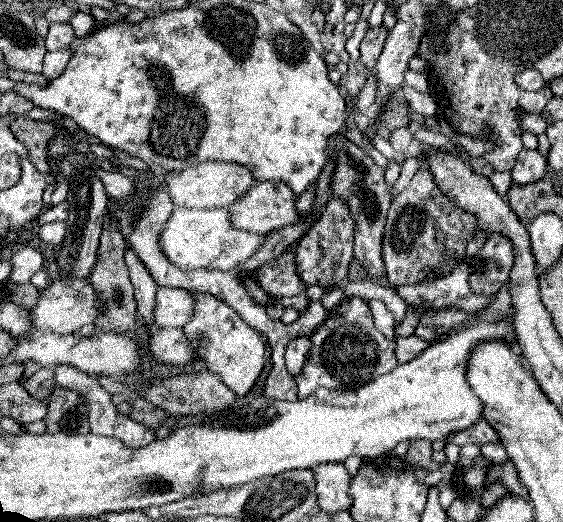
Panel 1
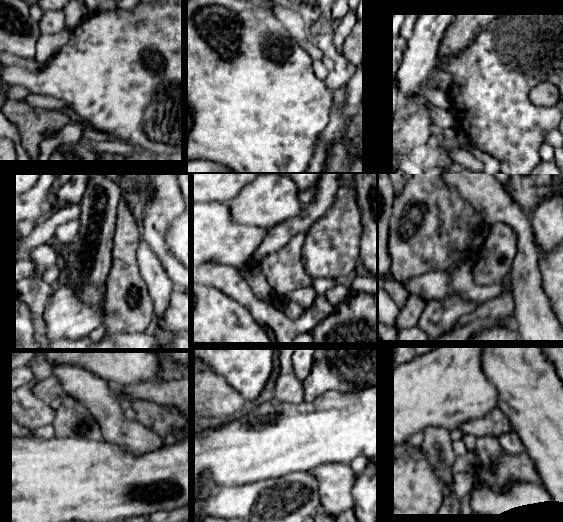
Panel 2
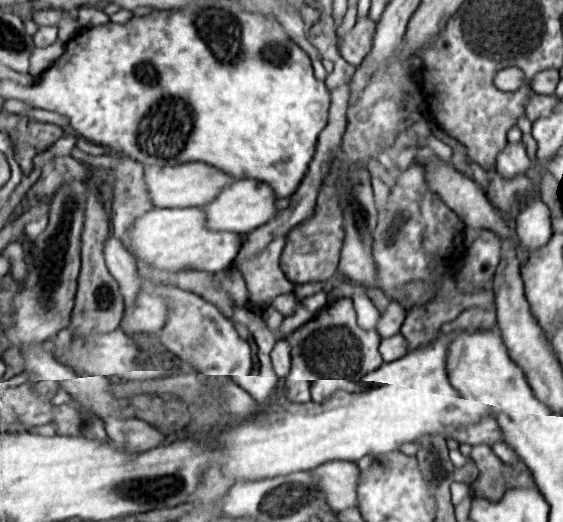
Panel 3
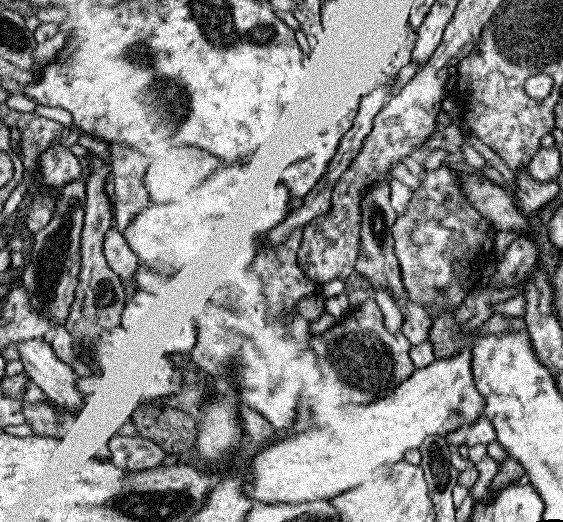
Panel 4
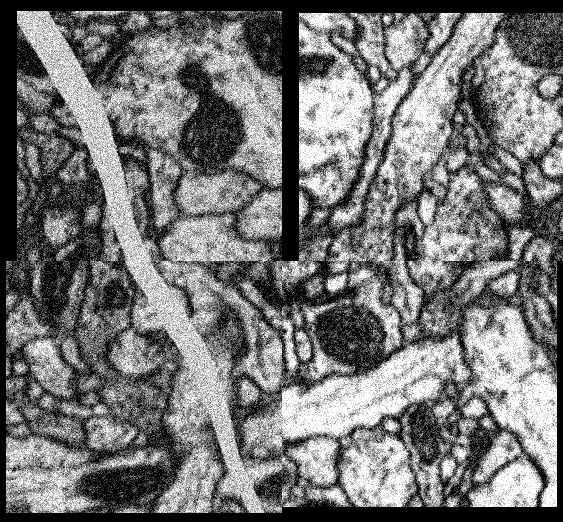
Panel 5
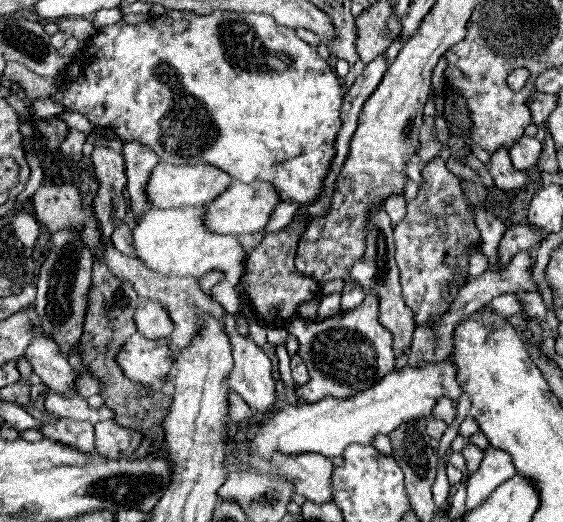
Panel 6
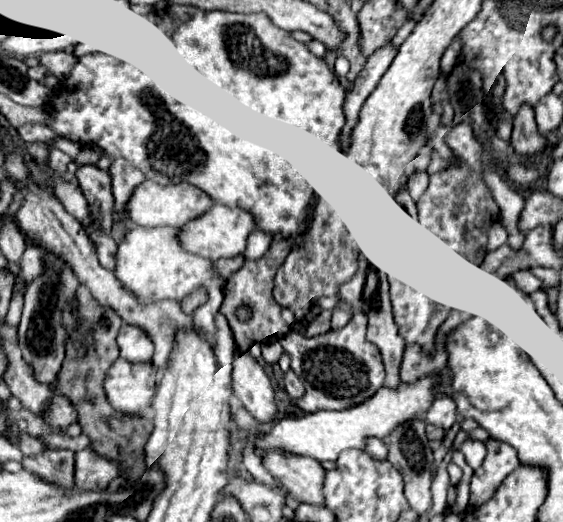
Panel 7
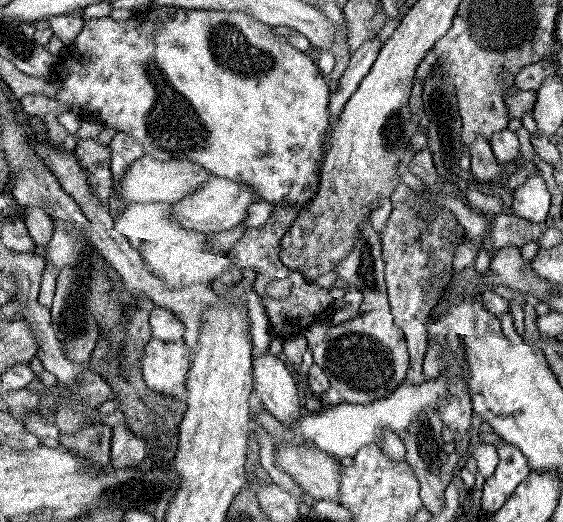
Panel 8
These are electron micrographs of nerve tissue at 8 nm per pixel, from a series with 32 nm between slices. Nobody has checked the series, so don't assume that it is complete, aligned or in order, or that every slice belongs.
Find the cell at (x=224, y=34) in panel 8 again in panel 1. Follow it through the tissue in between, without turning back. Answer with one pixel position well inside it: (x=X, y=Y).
(x=227, y=79)

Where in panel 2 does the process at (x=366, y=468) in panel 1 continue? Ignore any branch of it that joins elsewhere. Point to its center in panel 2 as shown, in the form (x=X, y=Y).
(x=399, y=485)

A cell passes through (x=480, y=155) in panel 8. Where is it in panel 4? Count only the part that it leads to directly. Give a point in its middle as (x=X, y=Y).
(x=531, y=196)

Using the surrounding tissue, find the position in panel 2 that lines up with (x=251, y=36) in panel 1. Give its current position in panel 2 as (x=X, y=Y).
(x=237, y=33)

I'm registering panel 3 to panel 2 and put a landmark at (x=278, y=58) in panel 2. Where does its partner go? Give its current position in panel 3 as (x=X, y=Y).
(x=277, y=60)

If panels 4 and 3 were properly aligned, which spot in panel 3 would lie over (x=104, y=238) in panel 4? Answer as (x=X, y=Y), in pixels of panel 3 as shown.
(x=102, y=241)

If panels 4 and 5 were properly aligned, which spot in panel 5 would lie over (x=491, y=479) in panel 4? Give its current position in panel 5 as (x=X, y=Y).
(x=486, y=456)

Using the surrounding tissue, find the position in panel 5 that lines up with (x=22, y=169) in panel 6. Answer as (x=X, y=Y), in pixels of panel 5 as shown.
(x=27, y=185)

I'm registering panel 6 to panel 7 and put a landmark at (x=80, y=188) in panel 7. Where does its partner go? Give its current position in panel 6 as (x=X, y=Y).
(x=94, y=169)

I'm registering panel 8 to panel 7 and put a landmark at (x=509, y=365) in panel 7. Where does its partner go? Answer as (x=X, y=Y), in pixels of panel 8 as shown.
(x=525, y=367)

